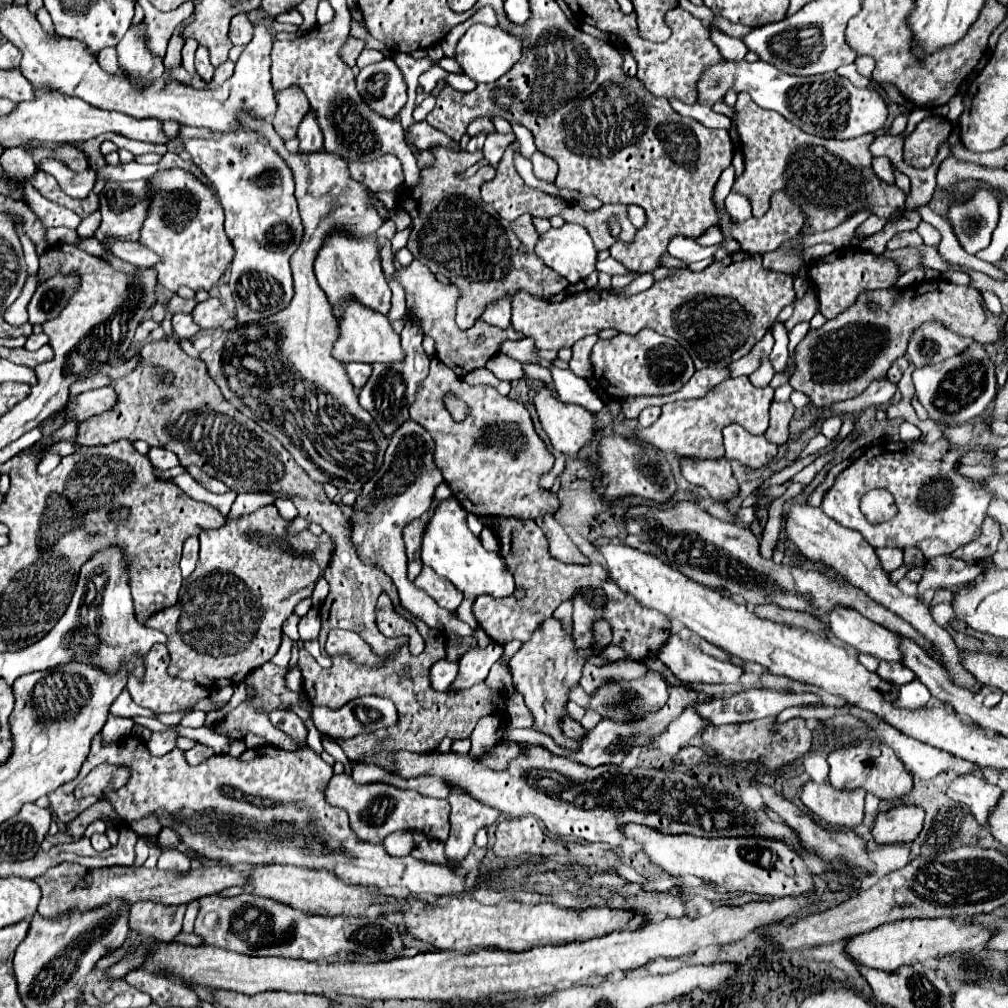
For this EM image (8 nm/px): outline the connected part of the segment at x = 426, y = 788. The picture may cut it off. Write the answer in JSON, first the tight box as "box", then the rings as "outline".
{"box":[388,774,450,798],"outline":[[[390,774],[388,784],[402,788],[402,790],[416,790],[424,796],[436,796],[436,798],[448,798],[448,794],[450,794],[450,786],[444,784],[440,778],[434,778],[434,776],[420,776],[420,778],[404,780],[400,776]]]}

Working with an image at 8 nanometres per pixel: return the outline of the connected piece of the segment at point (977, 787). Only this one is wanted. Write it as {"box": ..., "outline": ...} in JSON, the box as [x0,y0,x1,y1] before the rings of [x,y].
{"box":[946,774,1002,826],"outline":[[[968,774],[968,776],[956,778],[950,784],[946,794],[956,802],[966,802],[966,806],[974,814],[976,822],[980,826],[988,826],[990,812],[998,806],[1002,790],[994,784],[988,784],[986,780],[982,780],[974,774]]]}

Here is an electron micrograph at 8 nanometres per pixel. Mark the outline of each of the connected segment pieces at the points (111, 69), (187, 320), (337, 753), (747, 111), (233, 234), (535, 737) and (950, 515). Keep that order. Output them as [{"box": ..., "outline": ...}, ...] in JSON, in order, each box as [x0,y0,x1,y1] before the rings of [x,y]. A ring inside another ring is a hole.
[{"box":[96,48,118,74],"outline":[[[102,48],[100,52],[96,52],[96,58],[98,58],[98,64],[102,66],[102,70],[106,70],[108,74],[114,74],[118,72],[118,62],[116,62],[116,52],[114,48]]]},{"box":[172,314,200,340],"outline":[[[174,314],[172,316],[172,328],[174,328],[174,334],[182,340],[182,338],[192,338],[200,326],[194,324],[192,316],[190,314]]]},{"box":[322,740,352,777],"outline":[[[322,740],[322,745],[324,750],[329,753],[331,756],[336,758],[336,760],[342,762],[345,766],[345,773],[351,777],[352,775],[352,768],[349,762],[349,759],[345,755],[344,751],[341,750],[342,748],[335,742],[331,742],[332,740]]]},{"box":[714,92,904,234],"outline":[[[746,92],[738,93],[734,110],[728,110],[724,102],[714,104],[714,110],[726,116],[734,116],[738,124],[746,170],[740,178],[736,178],[732,192],[738,192],[750,200],[752,216],[764,216],[772,194],[778,190],[786,192],[788,198],[804,212],[806,220],[800,228],[800,234],[832,230],[860,210],[870,210],[874,214],[872,200],[876,196],[876,190],[880,188],[886,194],[888,206],[886,212],[876,212],[876,216],[892,218],[904,210],[904,192],[898,186],[884,184],[882,180],[878,180],[876,172],[872,184],[872,158],[868,150],[868,134],[844,142],[810,136],[802,132],[798,126],[792,126],[782,114],[760,108]]]},{"box":[178,126,302,322],"outline":[[[180,126],[178,138],[184,150],[192,156],[192,162],[202,170],[202,174],[212,182],[218,192],[218,200],[226,212],[226,234],[236,250],[232,266],[230,266],[230,290],[236,302],[238,322],[256,322],[268,318],[292,300],[292,272],[288,258],[296,250],[302,238],[302,222],[294,198],[294,182],[292,172],[286,162],[266,144],[264,136],[254,130],[240,130],[240,134],[212,134],[208,130],[194,130],[190,126]]]},{"box":[504,728,568,756],"outline":[[[506,728],[504,730],[504,738],[508,740],[516,740],[516,742],[532,742],[532,744],[542,744],[546,746],[550,752],[554,754],[560,754],[560,756],[568,756],[564,754],[564,750],[560,750],[560,746],[556,746],[556,742],[552,742],[552,738],[548,738],[548,734],[540,734],[538,730],[530,728],[530,730],[510,730]]]},{"box":[820,438,992,560],"outline":[[[940,438],[936,444],[926,444],[922,440],[876,444],[868,450],[864,450],[864,454],[860,458],[856,458],[842,474],[836,476],[834,486],[822,498],[820,510],[826,516],[830,516],[832,520],[836,520],[838,524],[858,530],[872,548],[900,548],[900,550],[904,550],[906,546],[918,548],[918,550],[922,550],[926,560],[944,556],[944,554],[952,554],[956,548],[966,546],[980,534],[980,526],[986,518],[986,508],[992,500],[986,490],[978,488],[974,482],[966,480],[962,474],[956,472],[958,458],[964,450],[968,450],[968,448],[956,448],[946,438]],[[872,488],[884,488],[894,494],[898,514],[892,520],[882,522],[882,524],[868,524],[866,518],[862,516],[858,502],[860,502],[862,494]]]}]

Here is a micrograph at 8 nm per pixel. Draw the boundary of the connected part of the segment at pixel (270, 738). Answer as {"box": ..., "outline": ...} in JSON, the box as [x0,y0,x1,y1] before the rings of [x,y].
{"box":[216,704,298,750],"outline":[[[240,704],[236,710],[232,710],[224,720],[220,720],[216,724],[220,730],[224,732],[232,732],[232,730],[242,730],[242,732],[252,732],[258,734],[262,738],[266,738],[268,744],[276,746],[276,748],[284,748],[284,750],[296,750],[298,746],[292,746],[292,740],[282,734],[280,730],[276,730],[270,722],[266,714],[258,714],[254,712],[248,704]]]}

